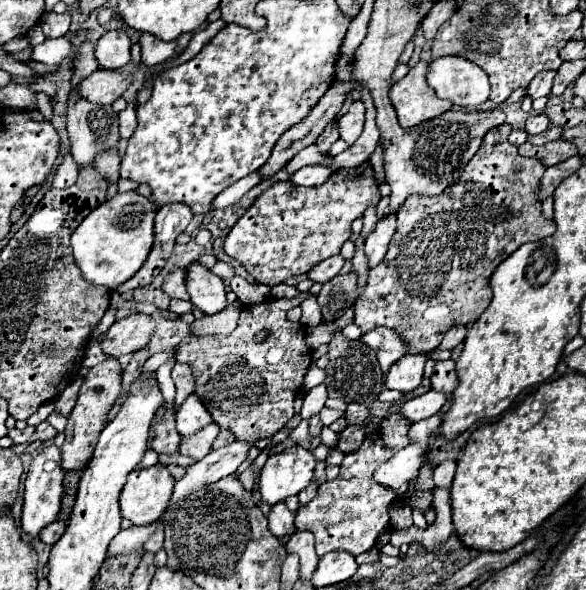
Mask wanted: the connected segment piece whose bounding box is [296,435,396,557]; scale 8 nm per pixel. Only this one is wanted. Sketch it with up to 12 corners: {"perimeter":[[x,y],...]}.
{"perimeter":[[366,435],[340,475],[296,513],[318,557],[364,553],[396,495],[374,469],[392,457]]}

